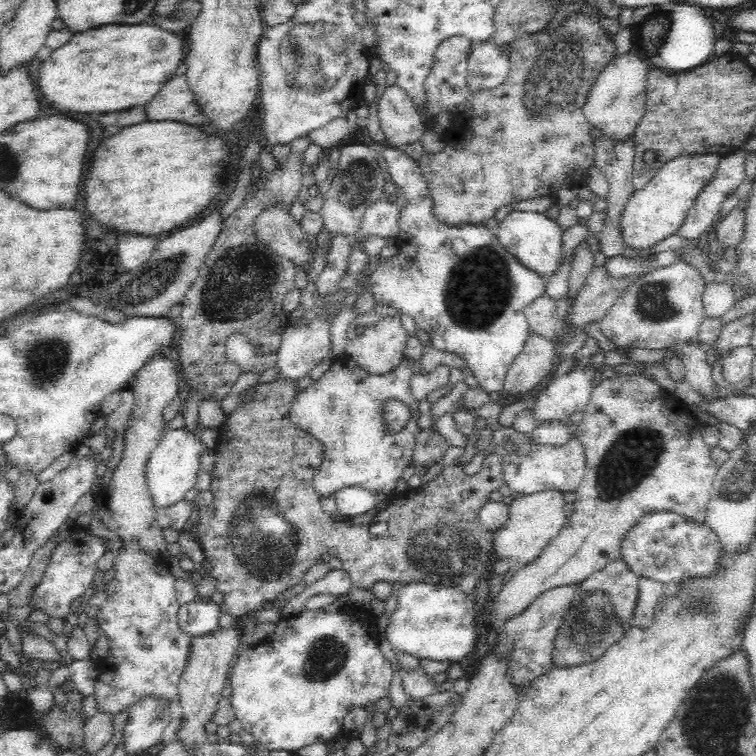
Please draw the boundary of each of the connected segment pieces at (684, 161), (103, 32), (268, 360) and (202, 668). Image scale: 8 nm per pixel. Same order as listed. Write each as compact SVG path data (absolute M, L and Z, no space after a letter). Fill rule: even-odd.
M684 152L660 165L652 180L649 180L644 188L635 191L624 209L622 227L627 246L636 249L650 248L667 236L676 234L698 195L711 183L720 161L720 155L708 152L690 154Z
M118 24L99 26L81 33L73 34L62 46L54 48L53 52L40 63L38 78L34 90L46 104L64 112L88 114L88 112L120 112L134 106L142 106L160 90L160 86L170 80L176 72L176 66L184 61L184 34L166 32L156 26L118 26Z
M236 333L227 338L225 344L226 356L232 361L242 364L243 368L252 370L252 366L263 366L263 368L272 368L276 362L278 351L269 354L267 357L256 357L253 353L253 344L246 335Z
M217 628L214 632L206 633L201 637L194 637L192 641L192 656L189 658L187 669L182 675L179 686L179 706L176 708L179 715L184 715L181 728L178 732L179 740L190 749L192 742L200 747L207 741L205 724L212 721L212 715L221 701L222 689L227 685L228 674L233 666L234 658L240 651L240 639L236 629Z

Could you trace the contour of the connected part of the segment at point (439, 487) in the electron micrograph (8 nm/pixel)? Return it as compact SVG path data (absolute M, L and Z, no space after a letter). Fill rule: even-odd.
M295 382L278 383L262 383L255 390L253 401L247 404L235 404L232 411L226 416L226 421L221 425L219 435L217 438L217 444L214 448L214 467L210 470L212 484L211 490L214 493L214 499L206 506L206 508L199 509L198 524L196 524L196 544L199 544L200 552L204 556L204 568L202 572L188 573L184 576L184 580L188 580L190 584L194 585L194 588L200 586L200 583L206 579L206 581L212 581L214 583L214 592L220 592L222 594L222 611L220 618L228 616L228 618L234 618L234 620L246 620L248 619L249 612L254 612L262 609L264 602L272 602L281 596L284 590L296 586L299 582L302 582L304 574L308 572L312 566L318 560L321 560L322 555L329 552L331 548L334 548L337 552L337 558L343 563L343 570L348 573L348 576L352 579L353 587L368 589L374 582L378 580L384 580L393 585L399 585L404 582L410 582L412 580L428 580L431 582L439 582L440 584L455 584L461 586L468 594L473 592L474 586L476 586L476 580L478 576L484 572L484 566L491 556L492 547L492 534L487 533L484 524L480 520L480 509L490 502L490 494L497 492L506 482L504 477L504 460L503 452L500 450L496 453L492 453L485 458L483 465L479 472L474 476L468 476L462 467L456 465L446 466L441 474L437 478L429 483L422 485L416 490L407 490L405 493L396 495L387 504L387 507L378 512L370 523L362 523L361 525L354 525L345 522L343 519L339 519L334 515L329 515L322 509L321 497L315 492L313 486L314 476L320 469L322 460L324 458L324 445L320 443L312 434L307 431L295 428L294 424L289 418L289 406L292 404L292 400L297 395L298 390L295 387ZM378 522L386 522L388 529L381 535L372 535L370 533L370 526L378 524Z

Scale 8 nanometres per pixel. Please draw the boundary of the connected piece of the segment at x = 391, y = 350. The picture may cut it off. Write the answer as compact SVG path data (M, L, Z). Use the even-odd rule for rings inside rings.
M381 318L360 336L350 336L344 357L372 376L392 372L407 359L404 356L407 332L400 318Z

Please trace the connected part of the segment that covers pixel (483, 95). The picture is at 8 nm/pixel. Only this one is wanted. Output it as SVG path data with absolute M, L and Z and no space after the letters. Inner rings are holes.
M571 16L568 17L566 23L559 24L559 26L550 31L550 33L543 31L524 33L506 47L509 49L508 57L511 65L506 81L492 89L478 92L474 91L473 93L470 92L468 99L463 102L464 116L468 114L468 116L466 116L468 138L466 138L466 140L462 138L462 150L460 150L458 142L452 139L452 142L448 144L448 148L444 148L442 152L424 152L419 163L423 179L426 181L427 194L430 196L430 201L432 201L430 213L436 218L436 221L446 224L447 226L483 224L485 219L494 217L494 212L496 212L500 206L514 204L514 202L520 202L520 200L526 200L533 196L549 196L554 199L560 188L570 187L574 182L578 182L585 173L585 170L588 170L590 164L595 160L595 150L593 147L594 137L591 133L590 125L586 123L586 119L582 114L582 106L586 98L586 92L591 88L591 83L615 57L615 45L612 40L608 40L608 36L605 34L603 28L600 27L595 20L589 18L589 16Z

